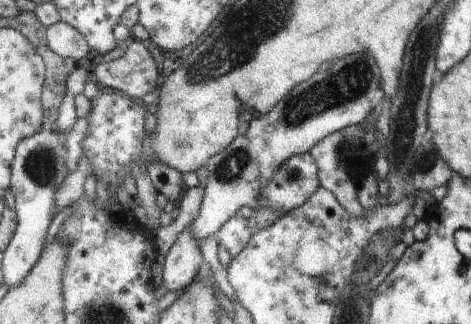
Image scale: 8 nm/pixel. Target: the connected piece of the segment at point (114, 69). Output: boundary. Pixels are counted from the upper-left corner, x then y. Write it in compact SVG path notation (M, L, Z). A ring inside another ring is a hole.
M134 38L128 40L128 49L122 57L110 63L102 62L94 69L100 88L123 93L131 99L140 99L144 93L150 93L156 75L158 71L152 55Z

